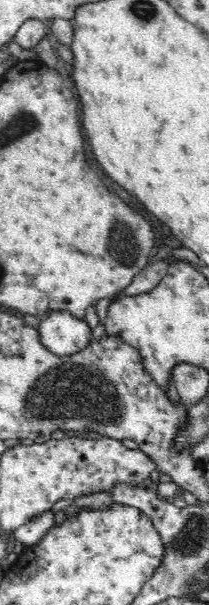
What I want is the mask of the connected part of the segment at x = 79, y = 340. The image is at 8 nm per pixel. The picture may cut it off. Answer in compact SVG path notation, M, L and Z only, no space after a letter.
M54 310L42 318L38 333L42 344L60 356L80 352L93 338L85 320L60 310Z

